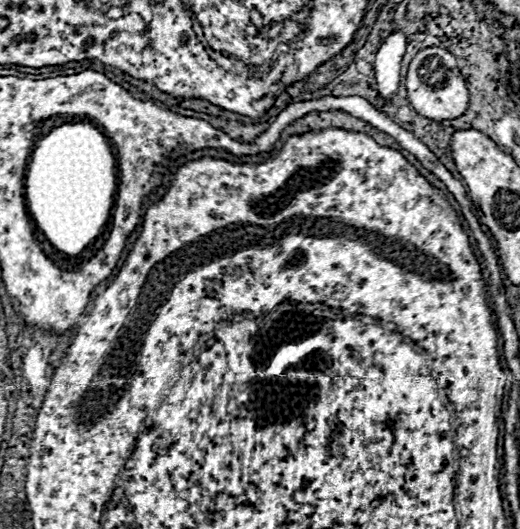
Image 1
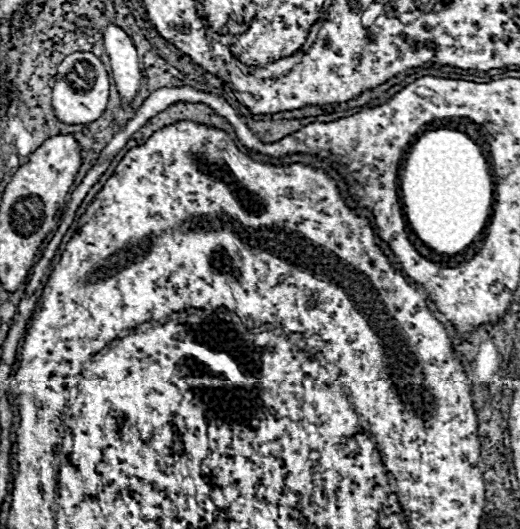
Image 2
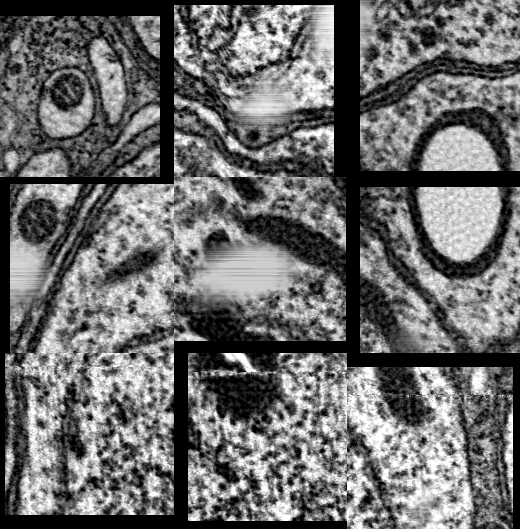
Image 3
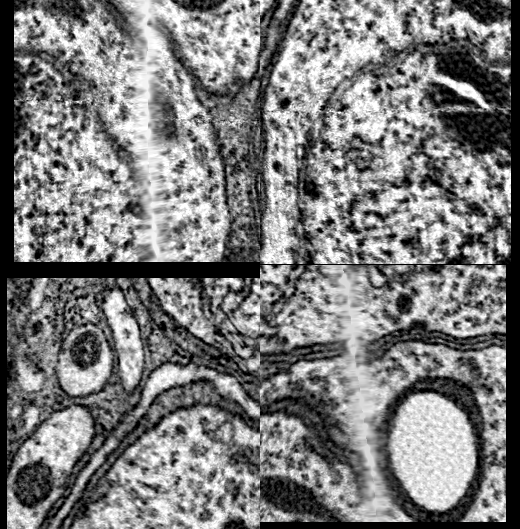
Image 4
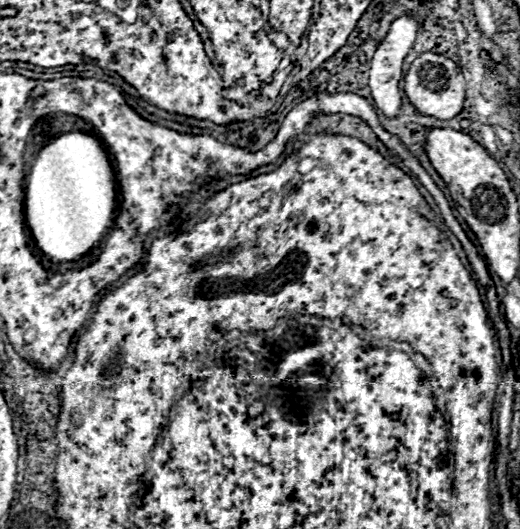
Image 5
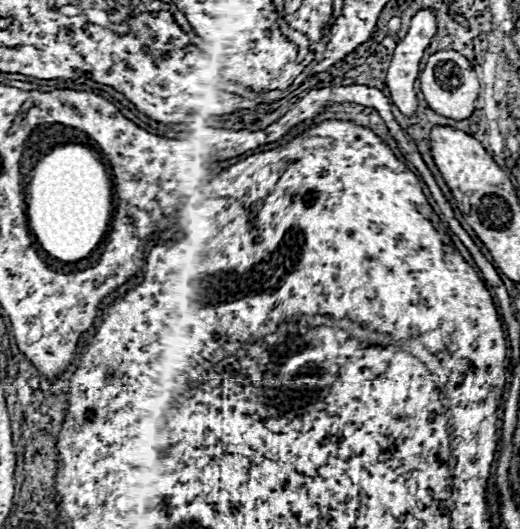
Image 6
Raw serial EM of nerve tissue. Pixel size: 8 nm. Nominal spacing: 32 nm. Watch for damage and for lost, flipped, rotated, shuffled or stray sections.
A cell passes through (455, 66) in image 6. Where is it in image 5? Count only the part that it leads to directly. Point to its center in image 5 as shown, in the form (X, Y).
(435, 87)

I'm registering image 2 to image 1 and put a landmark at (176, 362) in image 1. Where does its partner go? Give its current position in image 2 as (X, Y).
(344, 369)

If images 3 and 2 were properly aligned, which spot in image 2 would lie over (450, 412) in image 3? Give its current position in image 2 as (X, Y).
(457, 398)

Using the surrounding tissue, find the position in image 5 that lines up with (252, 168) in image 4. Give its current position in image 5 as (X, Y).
(21, 428)

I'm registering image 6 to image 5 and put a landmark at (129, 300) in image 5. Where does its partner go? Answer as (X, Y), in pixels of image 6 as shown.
(129, 310)

